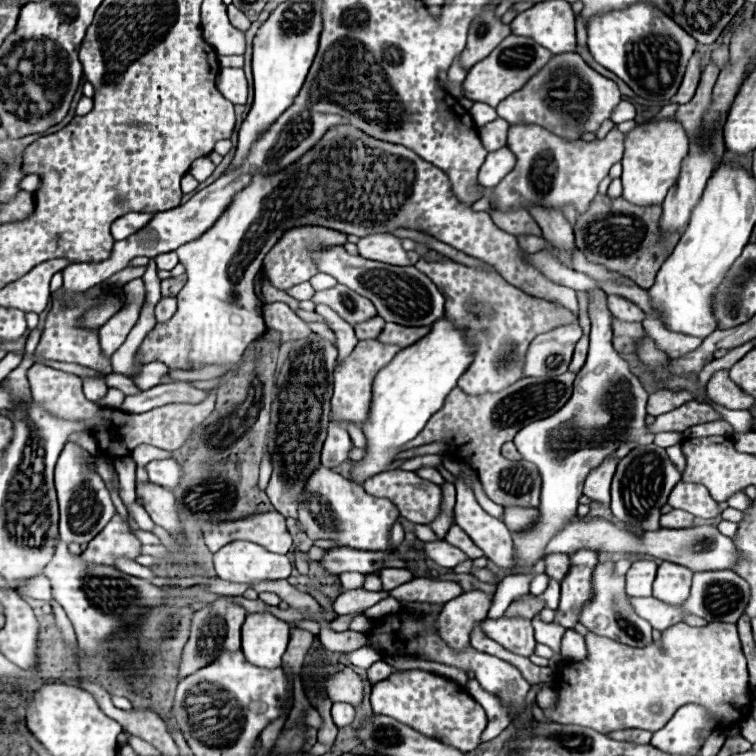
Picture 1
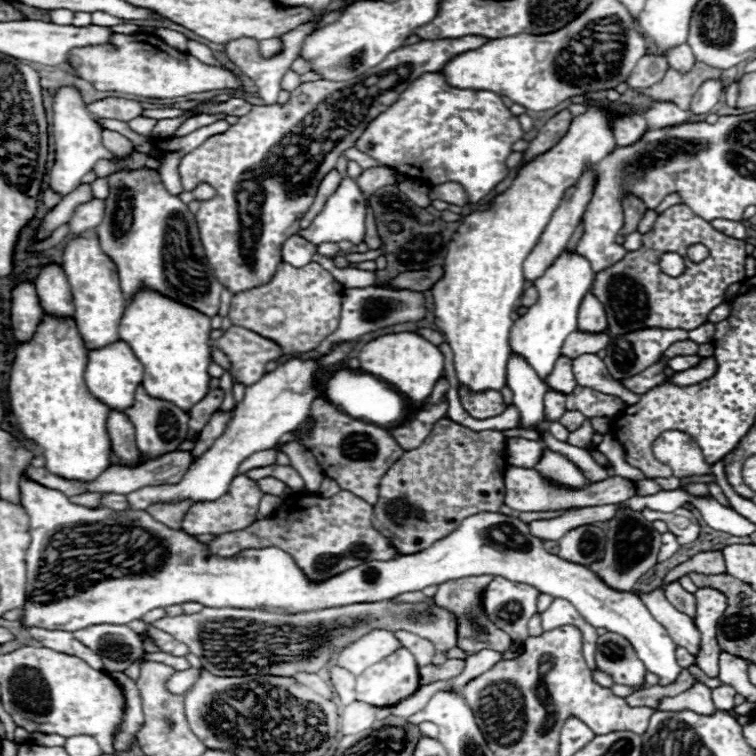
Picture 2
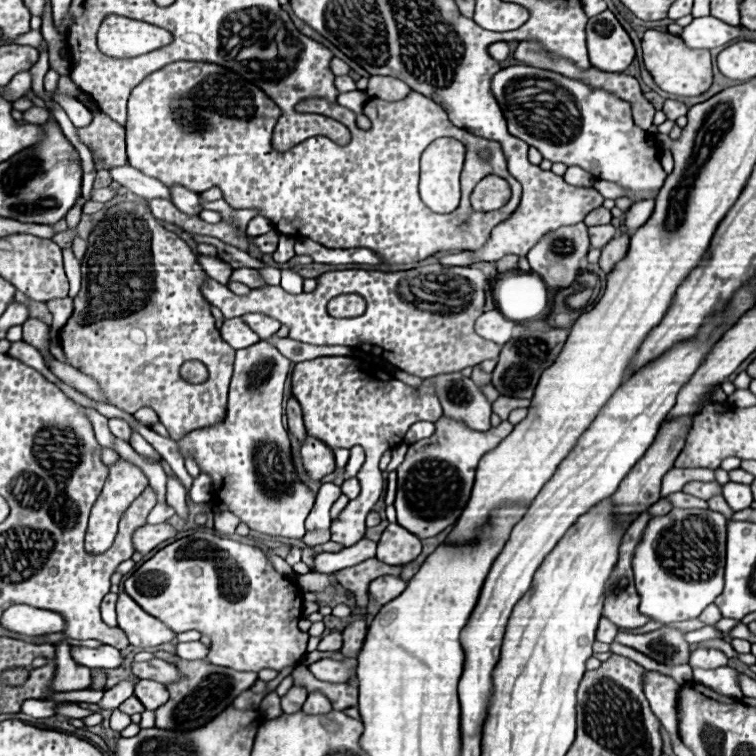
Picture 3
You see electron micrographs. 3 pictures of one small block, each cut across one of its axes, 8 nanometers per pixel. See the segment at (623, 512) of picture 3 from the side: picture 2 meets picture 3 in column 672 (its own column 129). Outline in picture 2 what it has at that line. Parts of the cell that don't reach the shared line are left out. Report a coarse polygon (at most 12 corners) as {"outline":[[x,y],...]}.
{"outline":[[108,412],[112,450],[128,468],[138,466],[140,450],[126,414]]}

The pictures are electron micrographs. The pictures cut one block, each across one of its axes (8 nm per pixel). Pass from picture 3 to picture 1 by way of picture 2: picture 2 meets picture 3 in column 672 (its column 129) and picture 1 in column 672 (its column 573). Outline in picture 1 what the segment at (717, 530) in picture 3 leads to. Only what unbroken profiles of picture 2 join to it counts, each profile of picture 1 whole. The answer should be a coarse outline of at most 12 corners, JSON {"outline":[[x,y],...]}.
{"outline":[[660,562],[654,598],[672,604],[672,594],[690,590],[694,572]]}

